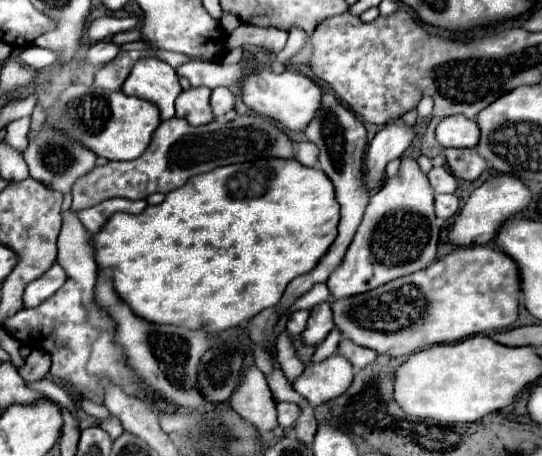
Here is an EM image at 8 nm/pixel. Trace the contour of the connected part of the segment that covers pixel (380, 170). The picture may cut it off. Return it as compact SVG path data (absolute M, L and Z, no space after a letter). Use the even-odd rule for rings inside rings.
M402 117L386 123L370 141L366 153L366 187L368 191L376 191L384 179L384 167L392 159L400 159L402 153L416 139L416 129L404 123Z

